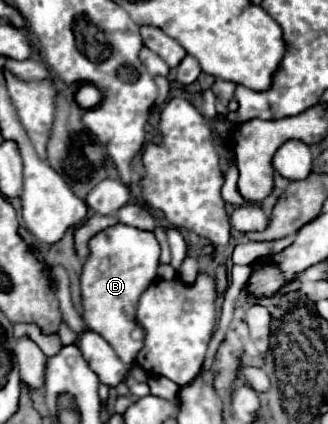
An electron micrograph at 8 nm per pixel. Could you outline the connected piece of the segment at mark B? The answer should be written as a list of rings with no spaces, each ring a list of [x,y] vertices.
[[[118,222],[90,238],[90,258],[86,258],[80,276],[84,320],[92,332],[100,334],[114,348],[124,364],[132,364],[142,348],[142,342],[136,342],[130,334],[138,328],[138,298],[150,284],[154,284],[158,264],[160,246],[152,232]]]

